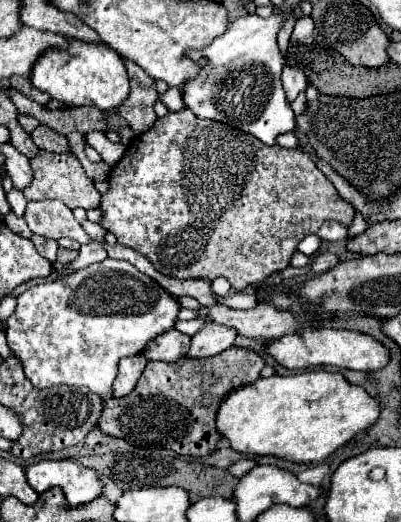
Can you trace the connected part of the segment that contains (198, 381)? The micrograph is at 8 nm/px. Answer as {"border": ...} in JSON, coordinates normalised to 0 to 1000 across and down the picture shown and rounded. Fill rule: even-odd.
{"border":[[[584,663],[539,682],[494,690],[449,686],[439,693],[369,693],[339,743],[319,759],[274,762],[259,770],[244,820],[249,828],[284,839],[304,839],[334,854],[399,854],[454,874],[519,874],[539,862],[539,847],[549,843],[549,831],[539,828],[539,789],[549,770],[569,751],[628,736],[648,720],[653,705],[658,690],[643,678]]]}

